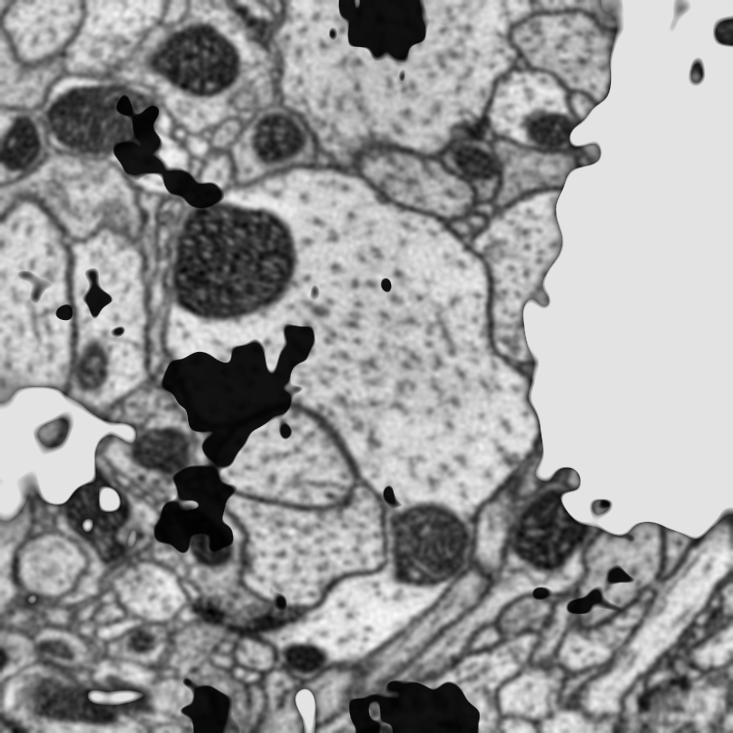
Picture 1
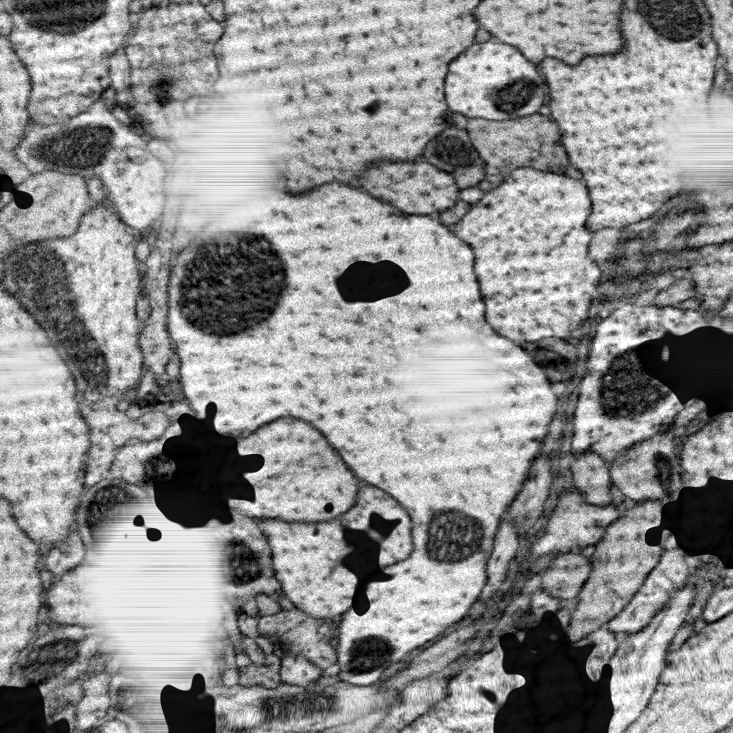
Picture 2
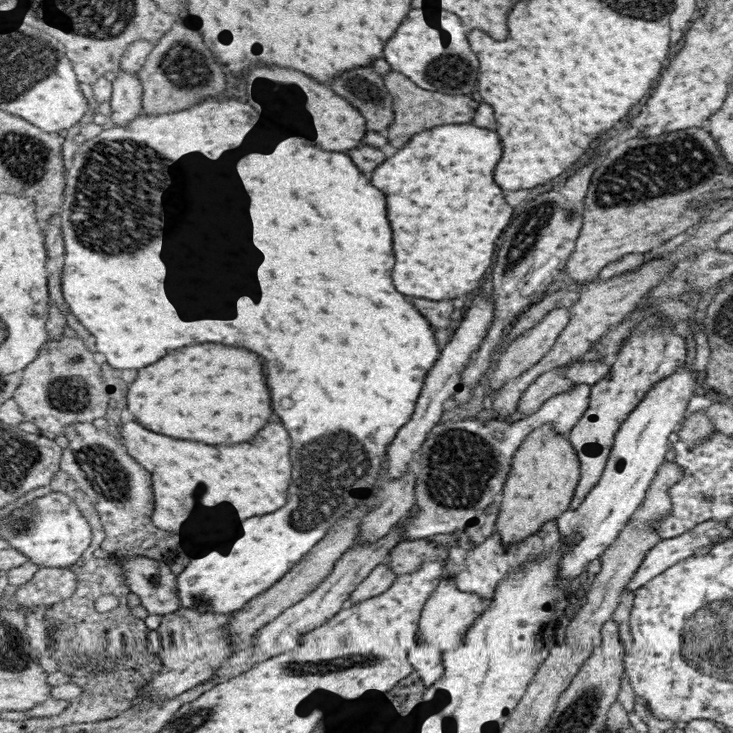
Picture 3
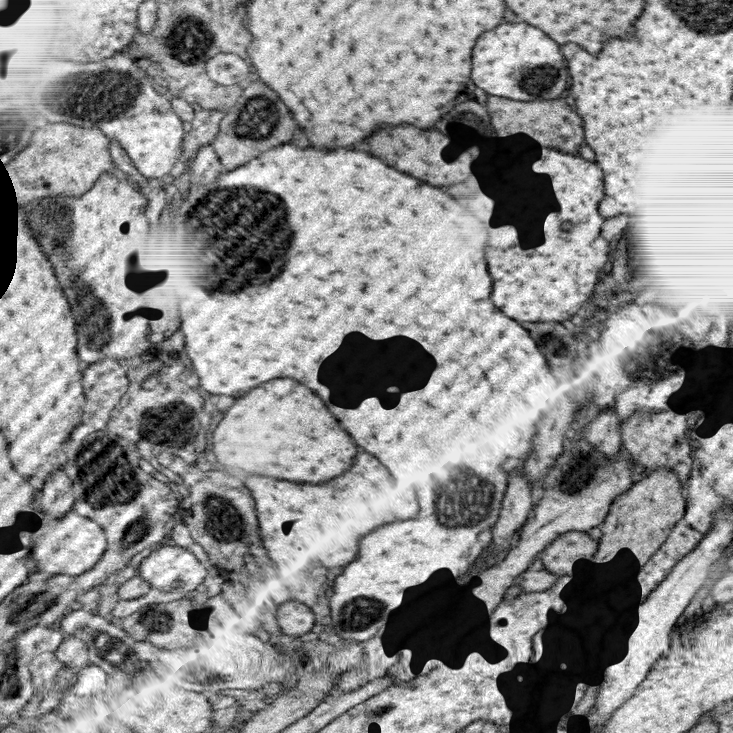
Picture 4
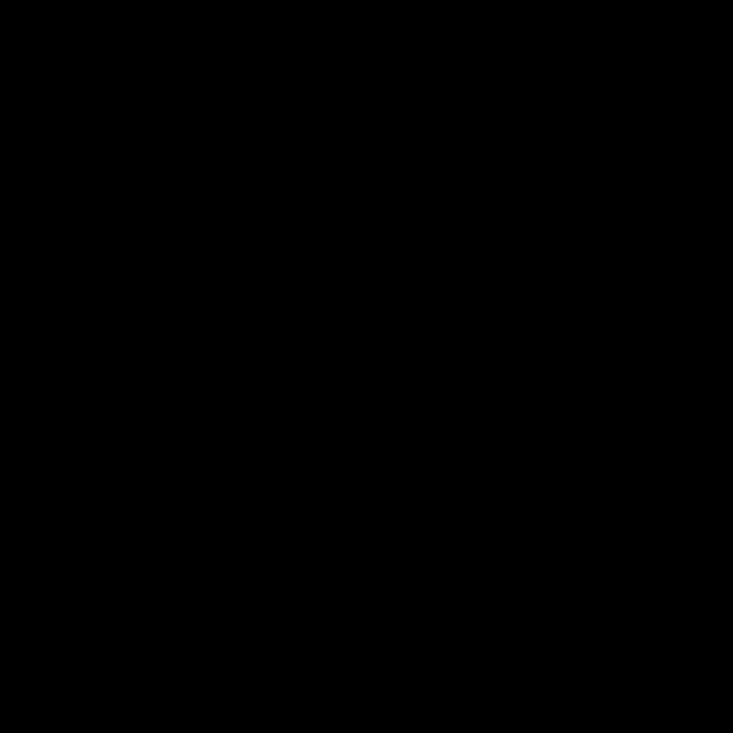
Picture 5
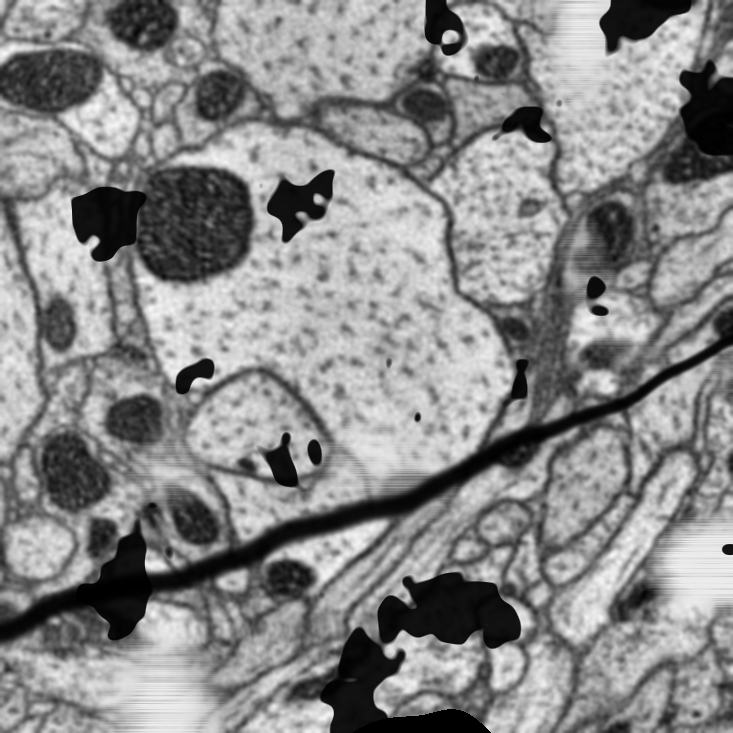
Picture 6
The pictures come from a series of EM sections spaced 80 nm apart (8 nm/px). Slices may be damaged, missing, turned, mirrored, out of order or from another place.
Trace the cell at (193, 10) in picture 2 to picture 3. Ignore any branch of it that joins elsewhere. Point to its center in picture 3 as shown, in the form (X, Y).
(109, 0)

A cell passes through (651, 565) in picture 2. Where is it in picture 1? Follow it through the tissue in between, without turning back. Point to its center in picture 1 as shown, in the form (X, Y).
(627, 558)

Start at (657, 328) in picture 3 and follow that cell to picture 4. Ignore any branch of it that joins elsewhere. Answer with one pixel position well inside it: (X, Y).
(725, 445)

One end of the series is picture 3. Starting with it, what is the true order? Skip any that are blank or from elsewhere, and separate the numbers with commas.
3, 1, 6, 4, 2

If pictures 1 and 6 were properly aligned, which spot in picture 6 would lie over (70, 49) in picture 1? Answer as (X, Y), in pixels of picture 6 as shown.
(7, 13)

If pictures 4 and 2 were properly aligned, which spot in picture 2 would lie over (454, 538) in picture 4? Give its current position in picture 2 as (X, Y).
(447, 574)

